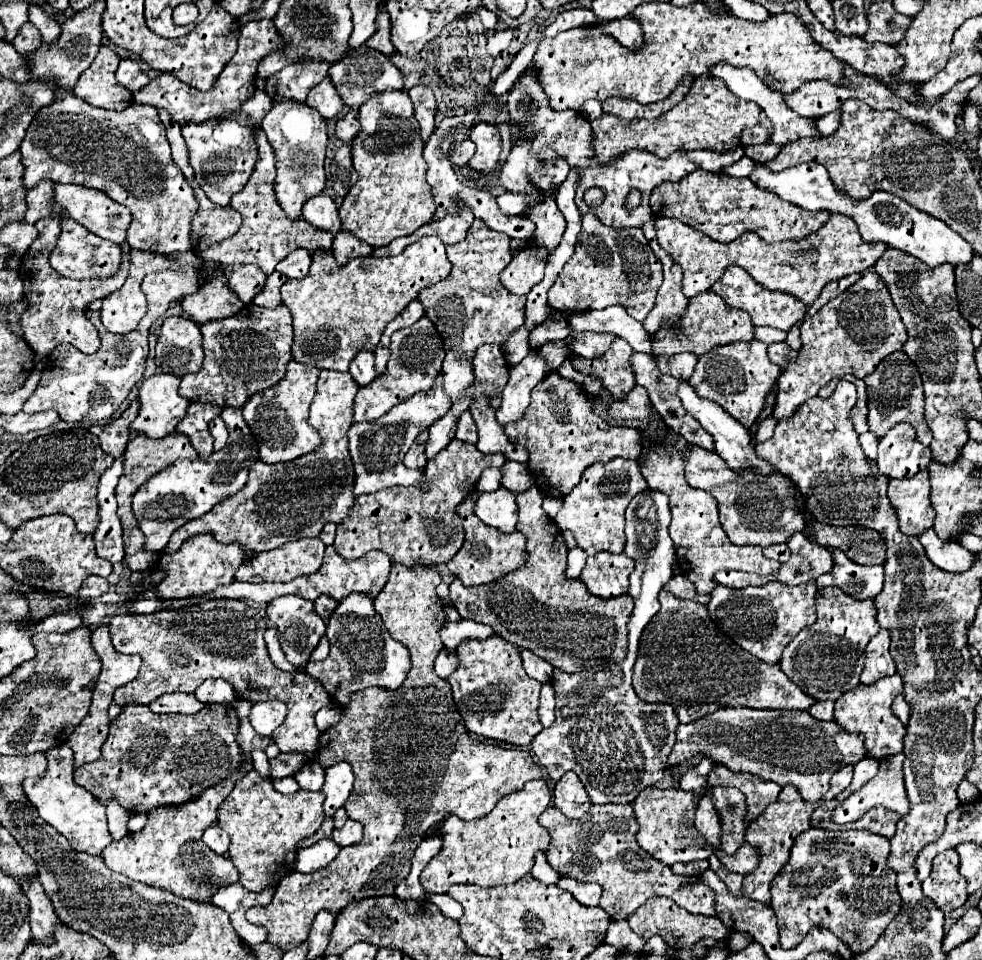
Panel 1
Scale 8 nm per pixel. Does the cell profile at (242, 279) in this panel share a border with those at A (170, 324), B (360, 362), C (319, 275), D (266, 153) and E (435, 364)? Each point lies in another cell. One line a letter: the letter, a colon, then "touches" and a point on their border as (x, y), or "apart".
A: apart
B: apart
C: apart
D: touches (248, 263)
E: apart

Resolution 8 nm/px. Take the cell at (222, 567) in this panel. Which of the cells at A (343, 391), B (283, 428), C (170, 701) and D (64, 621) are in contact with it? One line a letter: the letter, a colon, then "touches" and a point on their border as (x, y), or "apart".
A: touches (214, 537)
B: apart
C: apart
D: apart

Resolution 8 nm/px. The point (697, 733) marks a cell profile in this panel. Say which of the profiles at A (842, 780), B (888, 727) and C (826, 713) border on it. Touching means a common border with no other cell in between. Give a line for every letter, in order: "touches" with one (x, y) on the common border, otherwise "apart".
A: touches (835, 771)
B: touches (852, 732)
C: touches (818, 718)

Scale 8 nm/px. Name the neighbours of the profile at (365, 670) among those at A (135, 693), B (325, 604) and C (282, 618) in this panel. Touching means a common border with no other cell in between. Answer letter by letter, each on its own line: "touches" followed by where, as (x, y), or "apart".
A: touches (319, 682)
B: touches (332, 612)
C: touches (326, 627)

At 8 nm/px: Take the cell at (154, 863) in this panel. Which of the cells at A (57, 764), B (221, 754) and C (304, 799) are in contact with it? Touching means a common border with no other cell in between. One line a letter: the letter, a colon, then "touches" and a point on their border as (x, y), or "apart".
A: touches (105, 847)
B: touches (193, 797)
C: touches (223, 800)

